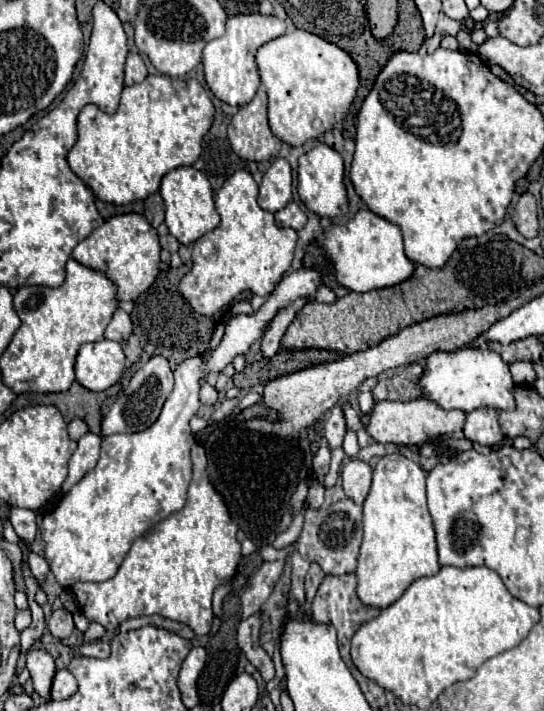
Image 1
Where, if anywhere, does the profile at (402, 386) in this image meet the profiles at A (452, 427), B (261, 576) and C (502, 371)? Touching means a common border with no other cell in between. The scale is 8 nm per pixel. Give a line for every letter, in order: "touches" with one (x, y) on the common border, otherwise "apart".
A: touches (396, 400)
B: apart
C: touches (421, 378)

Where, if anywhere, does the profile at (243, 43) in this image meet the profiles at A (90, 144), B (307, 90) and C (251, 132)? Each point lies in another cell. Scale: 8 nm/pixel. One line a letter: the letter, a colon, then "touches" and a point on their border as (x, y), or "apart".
A: touches (205, 86)
B: touches (260, 47)
C: touches (249, 101)

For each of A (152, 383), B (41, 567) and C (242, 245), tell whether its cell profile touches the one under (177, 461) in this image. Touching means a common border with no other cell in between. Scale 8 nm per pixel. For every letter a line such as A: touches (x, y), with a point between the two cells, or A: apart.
A: touches (157, 416)
B: touches (47, 563)
C: touches (273, 288)

